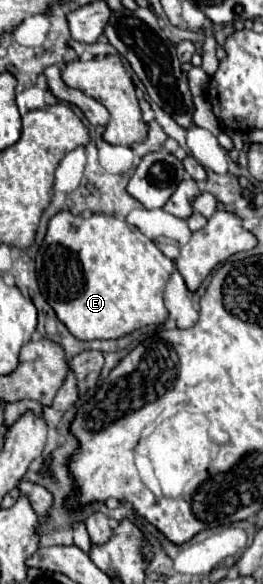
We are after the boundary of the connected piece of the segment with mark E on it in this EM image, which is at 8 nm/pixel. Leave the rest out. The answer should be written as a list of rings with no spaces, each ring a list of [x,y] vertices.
[[[67,210],[57,212],[51,220],[49,220],[49,228],[45,234],[45,240],[37,252],[35,258],[37,264],[37,280],[39,280],[39,290],[43,294],[43,298],[49,302],[49,306],[55,310],[57,318],[69,328],[69,332],[73,332],[73,336],[77,336],[79,340],[97,340],[97,338],[121,338],[125,334],[131,334],[137,328],[149,326],[149,324],[163,324],[167,318],[167,308],[163,304],[163,290],[165,290],[165,282],[169,278],[169,274],[175,270],[173,260],[169,260],[153,240],[149,240],[145,234],[141,234],[135,226],[131,226],[127,220],[117,218],[117,216],[107,216],[107,214],[91,214],[89,218],[85,216],[75,216]]]

